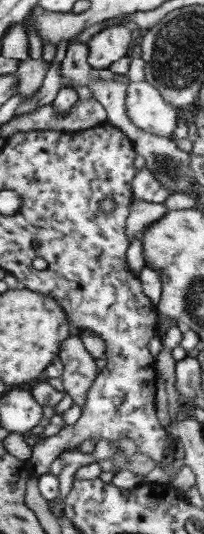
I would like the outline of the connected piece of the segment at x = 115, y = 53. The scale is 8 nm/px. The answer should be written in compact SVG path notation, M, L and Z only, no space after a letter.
M112 26L99 32L89 42L89 64L95 70L107 70L129 54L135 26Z

